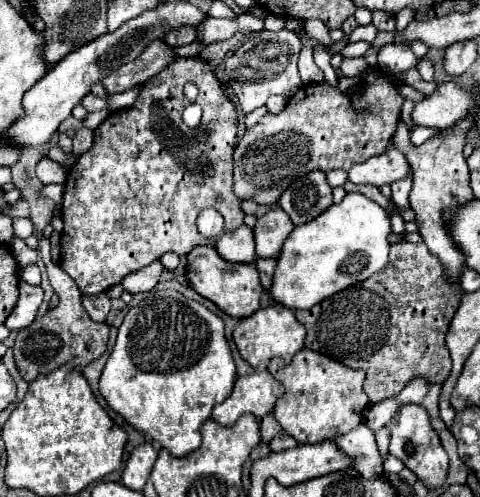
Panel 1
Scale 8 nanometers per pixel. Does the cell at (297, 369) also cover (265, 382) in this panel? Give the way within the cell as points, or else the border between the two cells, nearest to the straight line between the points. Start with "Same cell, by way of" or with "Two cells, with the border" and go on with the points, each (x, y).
Two cells, with the border (266, 368), (272, 376), (275, 376), (282, 383), (284, 389), (283, 396), (276, 402), (273, 413)

